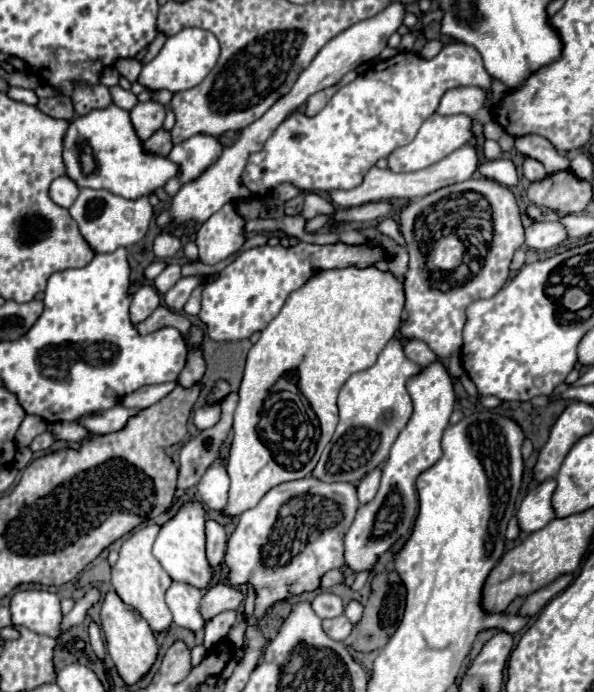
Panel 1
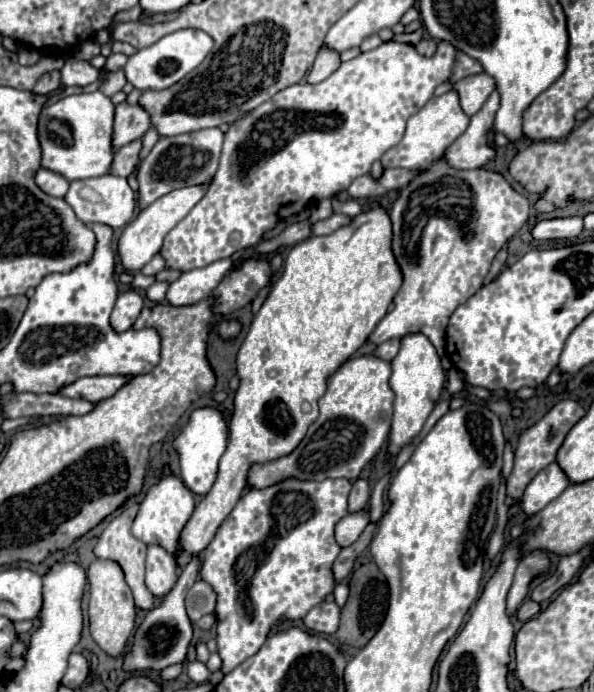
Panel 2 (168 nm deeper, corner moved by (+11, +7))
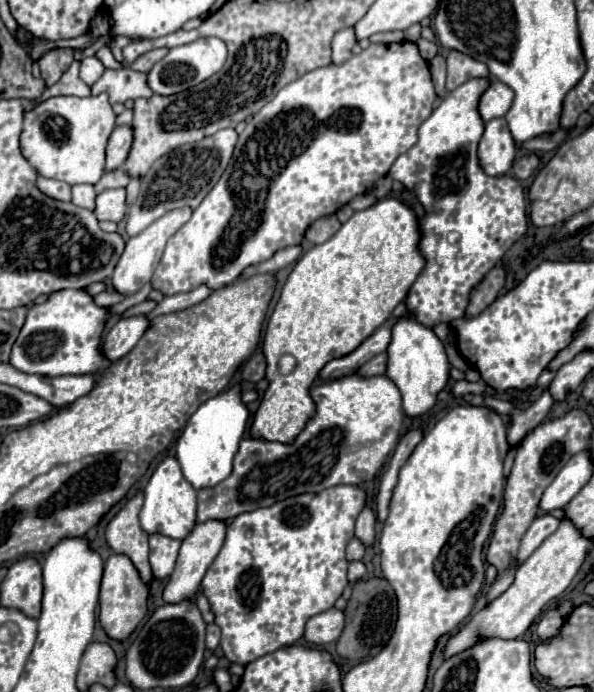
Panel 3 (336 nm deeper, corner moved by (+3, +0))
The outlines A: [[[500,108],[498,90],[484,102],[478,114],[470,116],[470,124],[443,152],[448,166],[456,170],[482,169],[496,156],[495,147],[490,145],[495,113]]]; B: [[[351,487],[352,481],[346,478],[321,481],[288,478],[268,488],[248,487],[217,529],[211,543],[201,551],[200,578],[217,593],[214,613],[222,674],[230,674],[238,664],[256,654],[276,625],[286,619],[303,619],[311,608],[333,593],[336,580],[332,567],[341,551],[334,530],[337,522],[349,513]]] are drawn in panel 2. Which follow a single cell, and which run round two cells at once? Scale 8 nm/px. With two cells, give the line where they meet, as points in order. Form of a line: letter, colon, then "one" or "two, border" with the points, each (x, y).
A: one
B: one

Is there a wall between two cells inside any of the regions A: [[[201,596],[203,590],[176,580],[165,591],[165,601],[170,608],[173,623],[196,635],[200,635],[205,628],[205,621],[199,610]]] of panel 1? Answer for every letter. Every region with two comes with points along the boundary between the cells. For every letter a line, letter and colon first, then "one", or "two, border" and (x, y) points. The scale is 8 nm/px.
A: one

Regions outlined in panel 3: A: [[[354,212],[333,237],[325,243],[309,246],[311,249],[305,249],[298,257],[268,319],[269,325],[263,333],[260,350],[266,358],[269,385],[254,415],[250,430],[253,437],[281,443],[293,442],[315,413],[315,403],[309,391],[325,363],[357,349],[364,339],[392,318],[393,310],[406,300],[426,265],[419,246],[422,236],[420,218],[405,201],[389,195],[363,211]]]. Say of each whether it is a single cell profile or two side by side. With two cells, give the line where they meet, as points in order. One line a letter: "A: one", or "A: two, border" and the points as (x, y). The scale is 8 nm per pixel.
A: one

